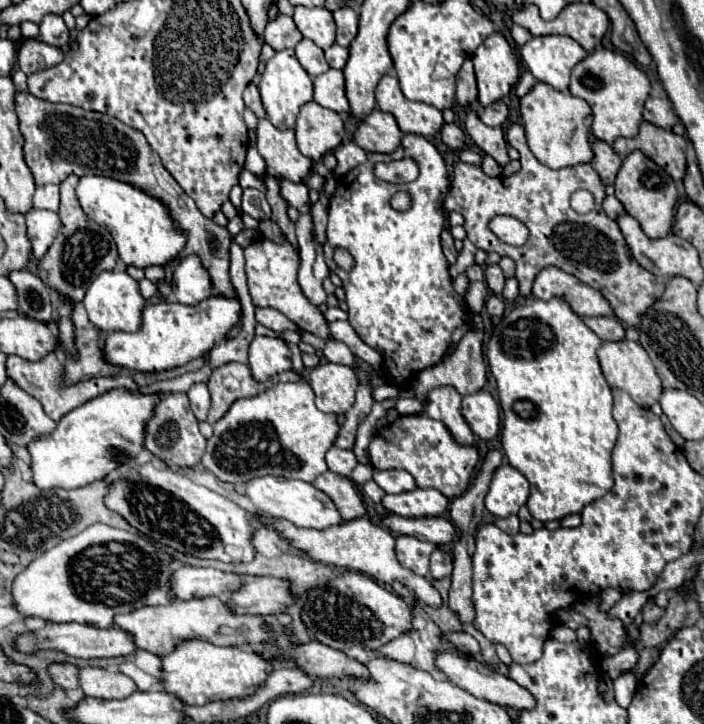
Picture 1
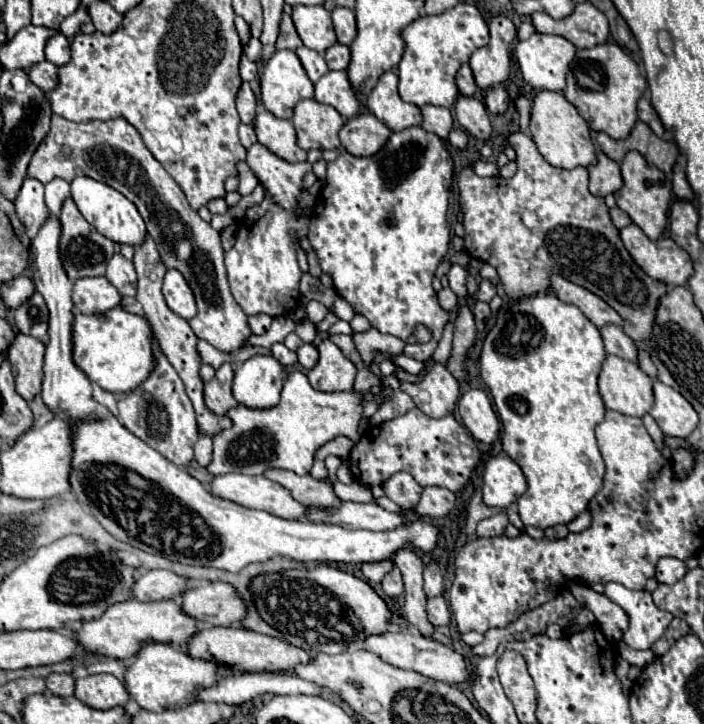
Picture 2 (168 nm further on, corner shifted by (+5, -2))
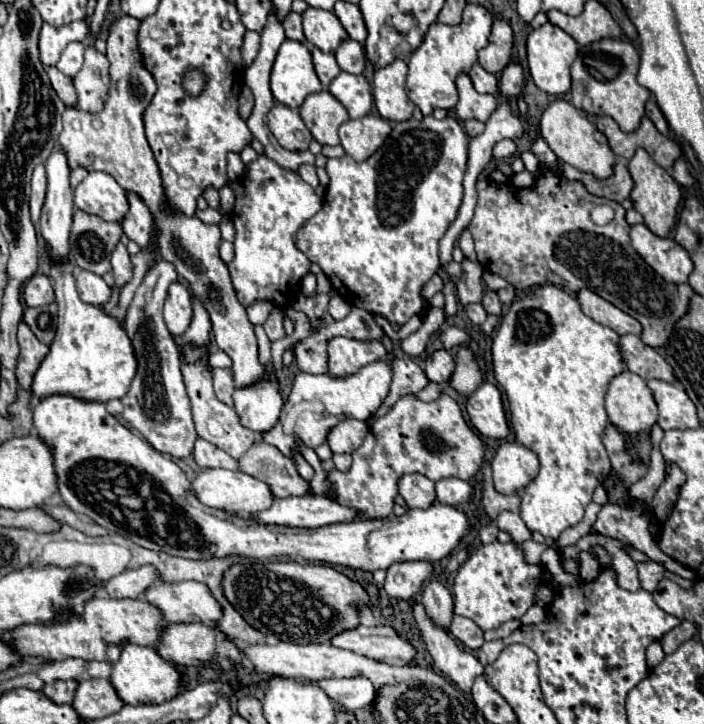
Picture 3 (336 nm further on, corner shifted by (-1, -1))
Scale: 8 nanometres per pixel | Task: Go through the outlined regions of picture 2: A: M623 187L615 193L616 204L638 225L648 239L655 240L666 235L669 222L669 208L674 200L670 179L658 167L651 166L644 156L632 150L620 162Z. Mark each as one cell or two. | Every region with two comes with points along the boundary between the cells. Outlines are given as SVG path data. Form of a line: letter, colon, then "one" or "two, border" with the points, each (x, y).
A: one

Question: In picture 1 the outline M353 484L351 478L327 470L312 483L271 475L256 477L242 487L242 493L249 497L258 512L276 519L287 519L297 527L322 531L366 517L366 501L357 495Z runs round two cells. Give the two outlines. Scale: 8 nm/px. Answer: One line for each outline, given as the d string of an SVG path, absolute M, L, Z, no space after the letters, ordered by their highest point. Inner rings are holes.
M327 470L312 484L333 500L334 505L339 509L343 522L366 517L368 513L366 501L364 502L357 495L351 478Z
M267 475L249 481L242 487L242 493L249 497L256 511L276 519L287 519L297 527L322 531L343 522L339 509L334 505L333 500L312 483Z

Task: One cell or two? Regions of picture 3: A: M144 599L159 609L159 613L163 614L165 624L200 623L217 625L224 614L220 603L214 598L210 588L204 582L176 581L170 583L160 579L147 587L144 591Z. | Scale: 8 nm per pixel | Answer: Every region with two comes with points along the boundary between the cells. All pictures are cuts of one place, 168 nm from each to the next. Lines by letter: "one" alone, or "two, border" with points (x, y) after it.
A: one

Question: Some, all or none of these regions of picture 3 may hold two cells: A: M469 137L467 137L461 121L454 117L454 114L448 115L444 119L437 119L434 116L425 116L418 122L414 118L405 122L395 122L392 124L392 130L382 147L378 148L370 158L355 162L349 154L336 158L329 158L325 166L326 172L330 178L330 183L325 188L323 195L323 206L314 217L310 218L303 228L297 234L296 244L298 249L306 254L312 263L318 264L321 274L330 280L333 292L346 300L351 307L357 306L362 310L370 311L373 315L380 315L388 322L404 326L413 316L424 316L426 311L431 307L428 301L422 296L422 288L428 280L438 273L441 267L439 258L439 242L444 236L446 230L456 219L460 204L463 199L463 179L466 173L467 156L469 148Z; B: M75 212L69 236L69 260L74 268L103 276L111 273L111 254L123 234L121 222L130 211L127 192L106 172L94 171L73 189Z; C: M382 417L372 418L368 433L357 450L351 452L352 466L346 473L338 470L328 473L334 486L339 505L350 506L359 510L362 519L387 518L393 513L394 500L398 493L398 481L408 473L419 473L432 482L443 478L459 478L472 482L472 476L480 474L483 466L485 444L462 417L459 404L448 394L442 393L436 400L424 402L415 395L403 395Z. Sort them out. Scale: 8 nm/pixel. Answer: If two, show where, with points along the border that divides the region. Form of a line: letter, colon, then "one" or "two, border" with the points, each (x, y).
A: one
B: two, border (75, 207), (97, 215), (106, 221), (116, 221), (120, 224)
C: one

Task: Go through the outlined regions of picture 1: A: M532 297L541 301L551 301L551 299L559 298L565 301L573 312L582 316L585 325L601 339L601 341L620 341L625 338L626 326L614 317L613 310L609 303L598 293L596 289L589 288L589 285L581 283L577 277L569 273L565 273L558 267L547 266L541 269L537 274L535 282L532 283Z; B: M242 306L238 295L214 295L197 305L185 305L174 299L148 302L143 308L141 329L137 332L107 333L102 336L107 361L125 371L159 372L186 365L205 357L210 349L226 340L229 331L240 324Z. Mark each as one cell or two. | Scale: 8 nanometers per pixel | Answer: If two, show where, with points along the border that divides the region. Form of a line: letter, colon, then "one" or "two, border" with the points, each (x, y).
A: two, border (582, 316), (598, 315), (613, 316)
B: one

